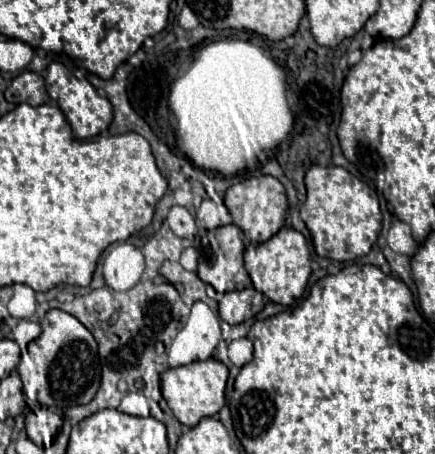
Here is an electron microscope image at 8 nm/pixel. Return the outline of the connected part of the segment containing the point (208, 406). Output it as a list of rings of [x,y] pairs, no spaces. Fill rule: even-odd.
[[[209,358],[197,360],[187,366],[169,368],[161,374],[161,394],[167,400],[175,418],[185,426],[197,426],[201,418],[215,416],[225,406],[225,384],[227,384],[229,370],[223,362]]]

